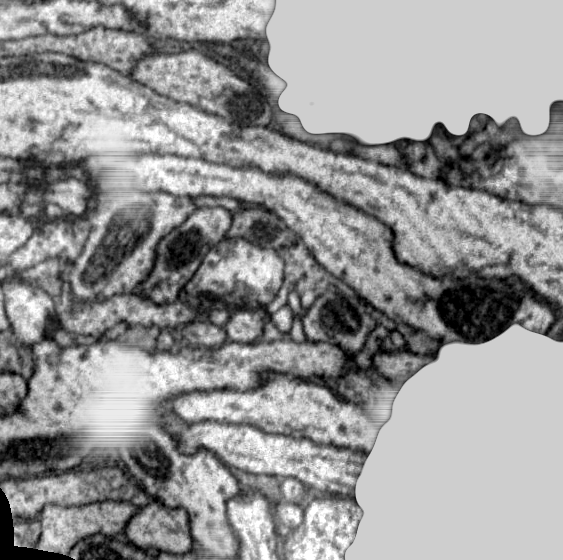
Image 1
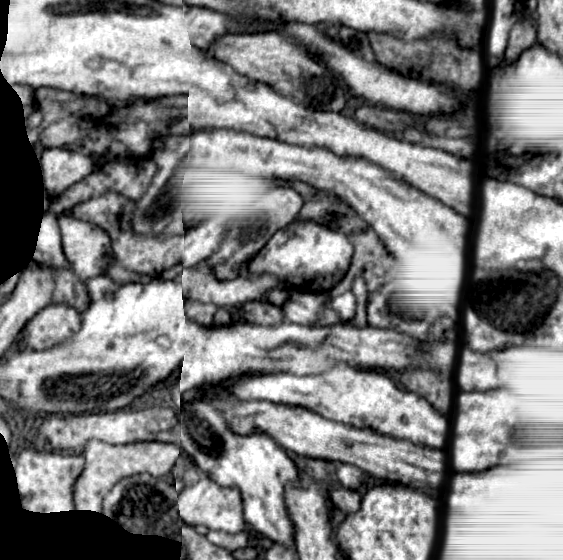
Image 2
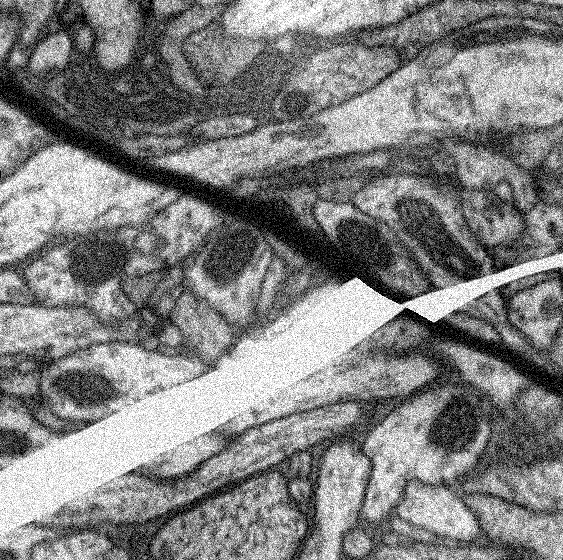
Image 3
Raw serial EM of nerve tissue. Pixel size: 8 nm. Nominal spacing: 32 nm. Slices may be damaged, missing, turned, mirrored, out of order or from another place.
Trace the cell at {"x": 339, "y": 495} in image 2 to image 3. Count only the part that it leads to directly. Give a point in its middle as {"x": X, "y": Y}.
{"x": 300, "y": 490}

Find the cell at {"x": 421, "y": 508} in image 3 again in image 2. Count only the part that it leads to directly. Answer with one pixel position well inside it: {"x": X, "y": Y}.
{"x": 218, "y": 508}

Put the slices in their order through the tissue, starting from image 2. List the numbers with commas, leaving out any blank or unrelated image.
2, 1, 3

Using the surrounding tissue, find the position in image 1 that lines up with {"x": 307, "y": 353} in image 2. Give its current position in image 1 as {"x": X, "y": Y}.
{"x": 248, "y": 370}

